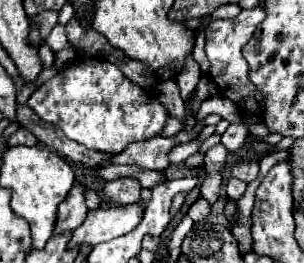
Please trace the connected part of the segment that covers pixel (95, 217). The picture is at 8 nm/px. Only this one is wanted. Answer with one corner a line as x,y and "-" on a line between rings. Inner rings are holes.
142,203
124,207
100,207
88,211
84,223
72,231
72,239
68,245
70,247
98,245
114,237
120,237
140,223
142,211
144,211

